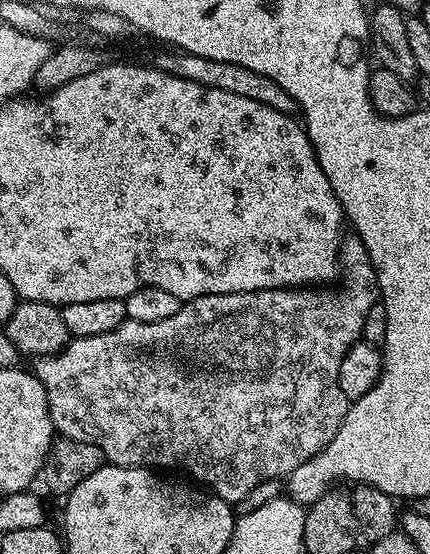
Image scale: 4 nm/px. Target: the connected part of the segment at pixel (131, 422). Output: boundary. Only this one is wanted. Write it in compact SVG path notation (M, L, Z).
M350 234L343 239L342 246L338 249L338 262L338 292L326 292L330 290L307 286L257 288L254 292L197 296L194 300L185 301L182 309L172 318L164 318L164 322L145 324L126 320L116 326L116 330L108 330L108 334L96 334L88 338L76 336L54 356L37 357L33 361L32 372L46 391L50 420L54 423L55 433L67 440L90 440L100 446L103 457L109 463L118 464L121 468L179 468L180 471L187 472L191 476L189 479L197 482L203 489L215 492L220 498L231 502L245 498L248 490L260 486L260 482L289 477L290 472L296 470L296 466L311 460L334 437L336 430L340 430L340 422L344 422L352 403L344 394L344 390L340 390L340 362L344 362L344 354L348 354L350 347L363 339L362 327L368 310L380 300L378 279L370 255L364 250L364 242L359 236Z

